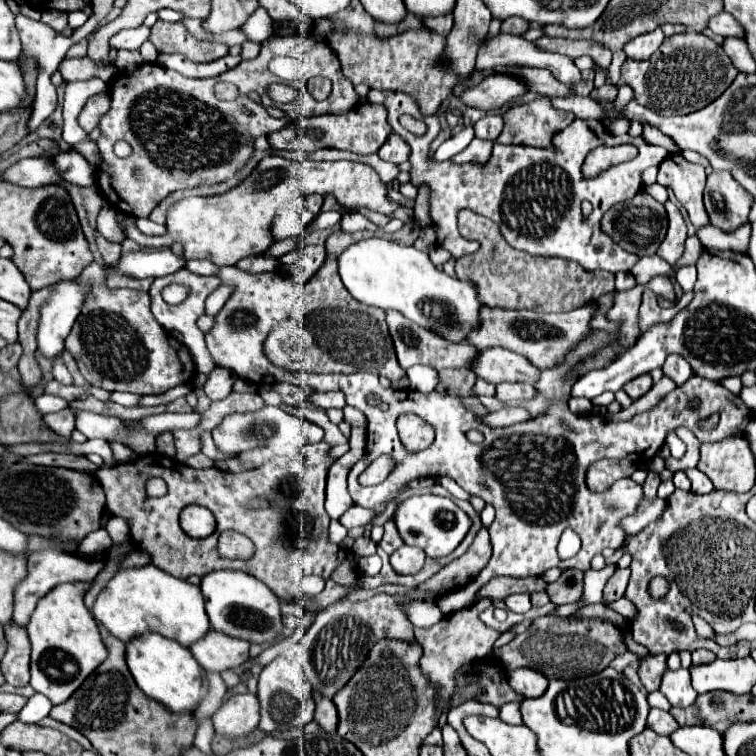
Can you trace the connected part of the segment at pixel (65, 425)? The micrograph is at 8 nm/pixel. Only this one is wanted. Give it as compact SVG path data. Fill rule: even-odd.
M62 409L58 413L50 413L50 415L44 417L44 423L52 431L56 431L58 435L66 435L66 437L76 429L74 427L74 413L72 413L72 409Z

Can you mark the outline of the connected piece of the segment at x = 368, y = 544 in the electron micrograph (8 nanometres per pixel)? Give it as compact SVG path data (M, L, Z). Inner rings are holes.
M360 537L360 539L356 539L352 551L354 551L356 555L360 555L360 557L368 557L368 555L374 555L374 553L376 553L376 543L374 543L372 539Z

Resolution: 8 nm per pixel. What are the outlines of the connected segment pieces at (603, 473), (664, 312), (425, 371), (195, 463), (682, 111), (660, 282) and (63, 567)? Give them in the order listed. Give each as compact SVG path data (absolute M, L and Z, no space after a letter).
M600 459L598 463L590 465L590 471L586 473L586 483L590 487L590 491L600 493L606 491L614 481L622 479L622 477L630 477L630 473L634 473L636 465L622 459L622 461L612 461L612 459Z
M644 291L642 293L642 305L640 305L640 329L646 331L654 323L670 321L682 307L686 307L692 301L692 297L694 297L694 293L690 291L688 295L680 297L680 301L676 303L674 309L664 309L664 307L658 305L658 299L652 291Z
M414 365L410 371L406 371L410 379L410 387L418 389L420 393L430 393L438 385L438 373L433 368L424 365Z
M196 453L186 459L186 465L194 467L194 469L208 469L208 467L214 467L214 461L210 457L206 457L204 453Z
M696 31L666 37L650 59L626 59L622 65L622 81L634 89L634 99L662 117L688 115L710 105L730 87L736 75L738 71L724 49Z
M654 277L652 281L648 283L648 287L650 287L655 294L661 295L661 297L670 302L676 300L673 283L670 283L668 277Z
M58 549L32 551L28 555L28 575L14 589L14 623L24 627L28 623L38 599L44 597L52 587L56 587L60 583L74 583L74 581L86 581L86 579L92 581L104 567L106 567L104 561L84 561L76 555L70 555L70 553L64 553Z

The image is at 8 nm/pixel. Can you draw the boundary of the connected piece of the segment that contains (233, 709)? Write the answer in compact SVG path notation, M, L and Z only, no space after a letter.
M254 693L230 695L212 717L216 733L234 739L248 735L260 721L260 703Z

